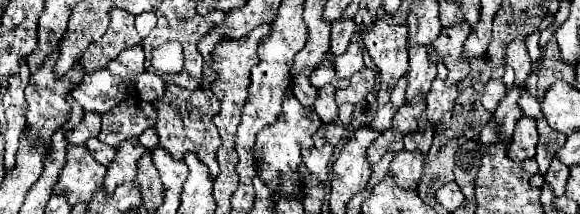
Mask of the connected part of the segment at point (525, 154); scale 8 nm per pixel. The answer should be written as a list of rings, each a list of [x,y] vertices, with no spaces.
[[[521,117],[521,121],[517,121],[513,137],[507,145],[507,157],[513,161],[525,161],[535,157],[535,145],[537,145],[537,125],[535,119],[529,117]]]

